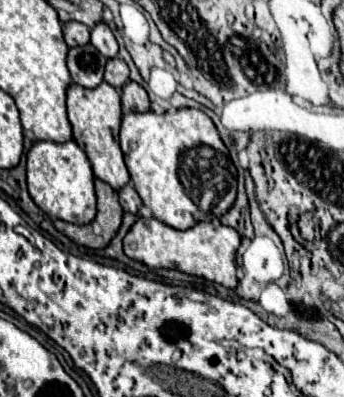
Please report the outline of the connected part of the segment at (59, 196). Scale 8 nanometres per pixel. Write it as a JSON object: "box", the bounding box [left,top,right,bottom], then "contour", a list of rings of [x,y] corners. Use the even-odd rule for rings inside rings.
{"box":[27,142,95,224],"contour":[[[33,142],[27,152],[27,188],[33,202],[49,216],[73,224],[87,224],[95,218],[93,170],[85,152],[73,142]]]}

